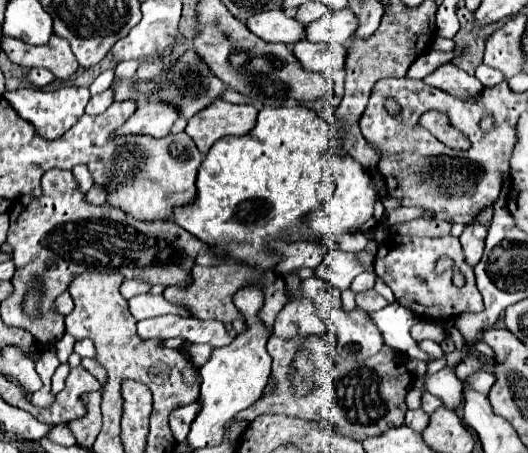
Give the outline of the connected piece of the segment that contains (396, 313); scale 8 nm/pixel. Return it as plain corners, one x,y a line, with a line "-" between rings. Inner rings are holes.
393,302
393,304
389,304
387,308
383,308
375,314
371,312
369,316
371,316
373,322
377,322
377,328
381,330
385,346
395,348
395,350
407,354
409,358
419,358
419,360
425,360
425,362
431,360
427,354
423,354
417,348
417,342
409,334
409,328
417,322
417,316
411,310

